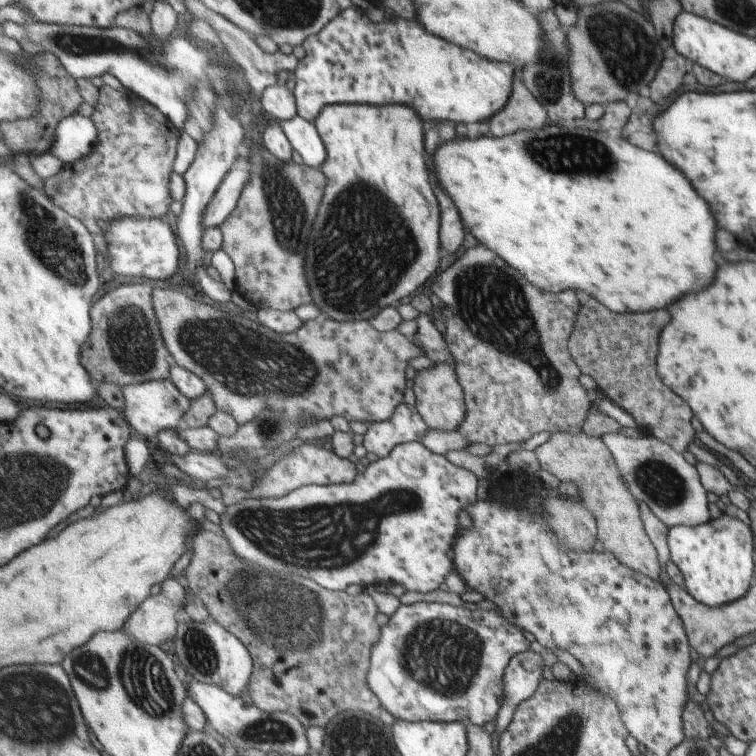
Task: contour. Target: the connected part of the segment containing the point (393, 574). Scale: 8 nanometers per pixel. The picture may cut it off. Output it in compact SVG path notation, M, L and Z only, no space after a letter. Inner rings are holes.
M409 442L409 444L400 444L399 446L393 448L392 451L389 452L389 455L379 458L373 462L370 462L363 472L358 472L357 476L353 479L353 482L349 483L341 483L335 485L307 485L302 486L301 488L297 488L297 490L293 490L289 496L285 496L285 498L261 498L261 500L245 500L245 502L241 502L241 504L236 504L233 506L227 505L225 508L225 512L220 515L220 528L222 532L226 536L227 540L229 540L229 544L233 546L233 552L235 552L235 556L237 558L241 558L243 562L247 562L249 566L255 566L255 568L263 568L263 570L271 570L271 572L275 572L281 575L291 575L295 574L301 575L303 577L307 577L317 582L319 586L326 588L327 590L335 590L335 591L344 591L345 588L349 584L359 584L361 586L367 585L379 585L381 582L386 584L397 583L407 591L412 592L437 592L437 588L441 588L441 584L445 582L445 576L453 570L453 572L457 572L455 568L453 568L453 540L457 540L457 536L459 536L459 532L463 530L465 527L461 527L461 512L465 512L465 508L469 508L469 504L473 504L473 502L477 502L477 500L481 500L485 492L488 490L488 480L483 479L481 476L477 476L477 472L470 472L469 468L458 467L457 464L453 464L453 460L446 460L444 455L437 454L437 452L429 451L429 448L425 448L425 444L421 444L420 442Z

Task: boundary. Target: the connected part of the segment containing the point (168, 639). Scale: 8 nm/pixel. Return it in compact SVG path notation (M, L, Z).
M168 578L162 583L161 592L155 596L149 597L140 607L137 612L133 612L133 616L129 616L129 620L124 624L124 632L131 640L139 640L139 642L147 642L147 644L159 645L166 642L166 644L173 644L179 632L179 614L185 608L185 602L189 600L189 588L185 584L183 588L182 582L177 579Z

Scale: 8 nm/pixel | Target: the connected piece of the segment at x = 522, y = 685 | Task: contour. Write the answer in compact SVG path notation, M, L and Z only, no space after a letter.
M525 651L513 656L504 668L504 702L495 721L495 732L502 733L513 718L517 706L531 698L539 678L542 677L543 660L536 652Z

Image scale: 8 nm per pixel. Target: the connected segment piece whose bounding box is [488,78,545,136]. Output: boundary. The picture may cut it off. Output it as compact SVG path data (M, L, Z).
M515 78L511 82L511 92L501 110L488 118L491 136L503 136L509 132L543 129L545 124L544 105L525 88L524 81Z

